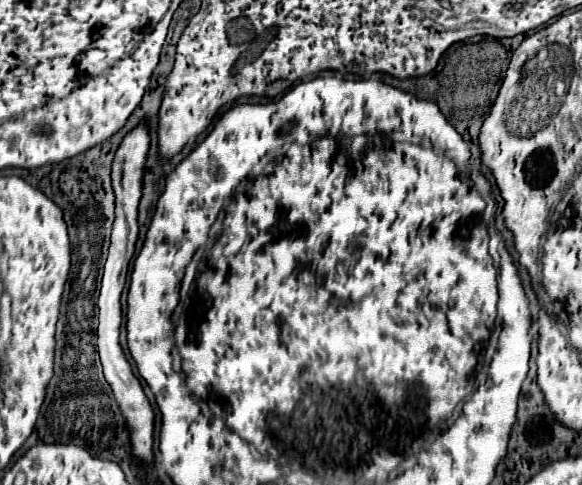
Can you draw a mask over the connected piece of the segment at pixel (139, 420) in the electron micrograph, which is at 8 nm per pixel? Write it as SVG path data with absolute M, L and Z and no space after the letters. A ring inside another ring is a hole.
M142 120L124 136L122 144L116 150L114 162L112 162L112 188L116 194L116 210L114 210L112 236L110 236L110 254L104 264L104 274L102 274L102 284L100 284L100 296L98 296L100 316L98 316L98 330L96 330L96 348L100 354L102 366L104 366L104 378L112 386L118 406L126 418L130 438L132 438L132 452L142 460L144 466L146 464L152 466L154 412L148 404L148 398L142 392L138 378L132 374L132 368L122 352L118 336L120 336L120 324L122 324L120 296L124 290L130 258L134 256L134 244L138 238L138 204L142 198L142 178L144 178L144 170L146 170L148 152L150 152L150 130L148 130L148 120Z

